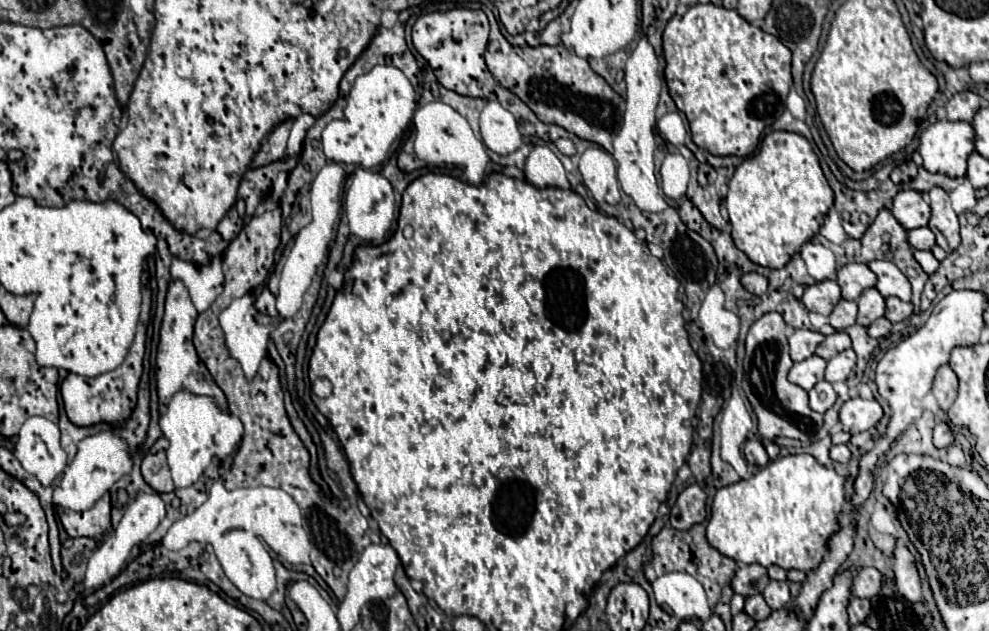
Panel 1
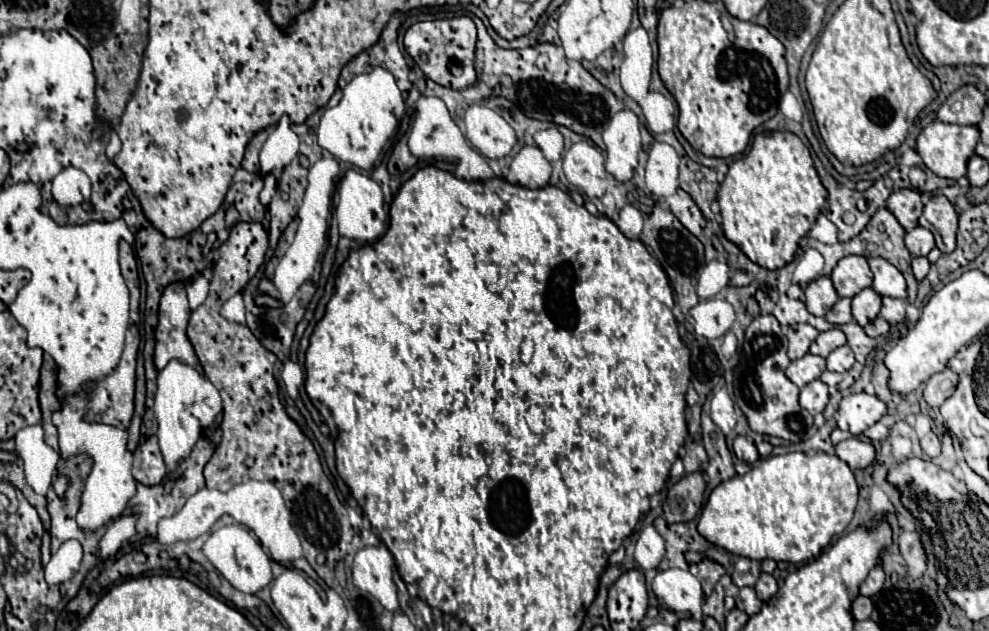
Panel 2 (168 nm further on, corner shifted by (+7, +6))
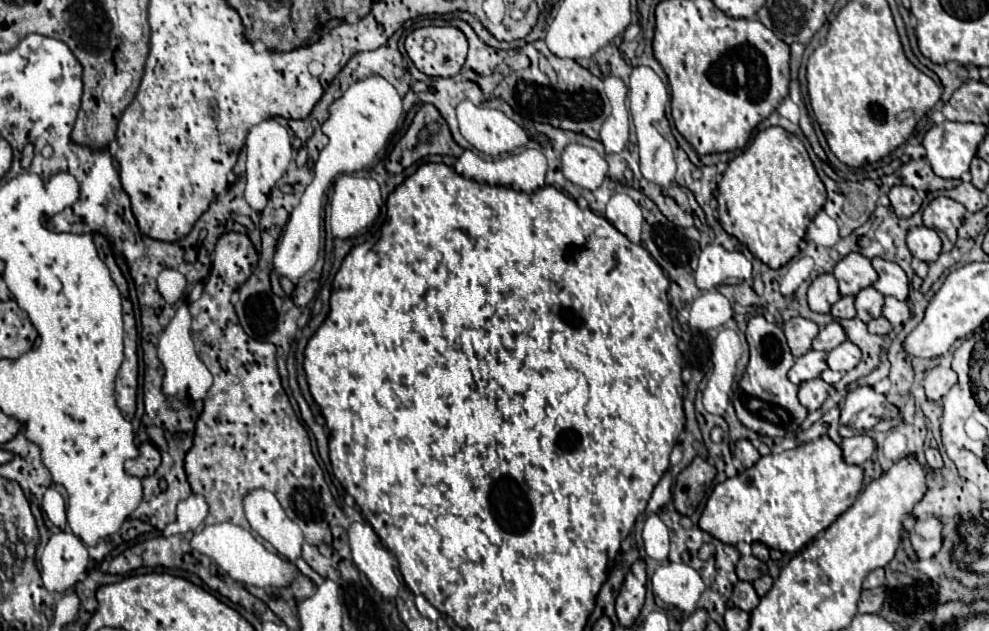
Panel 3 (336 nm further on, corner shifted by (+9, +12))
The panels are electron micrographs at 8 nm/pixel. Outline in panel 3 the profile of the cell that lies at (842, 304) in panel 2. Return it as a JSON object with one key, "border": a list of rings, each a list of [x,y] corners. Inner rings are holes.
{"border":[[[848,295],[848,297],[842,297],[838,303],[832,305],[832,315],[836,319],[852,319],[856,317],[856,311],[854,311],[854,297]]]}

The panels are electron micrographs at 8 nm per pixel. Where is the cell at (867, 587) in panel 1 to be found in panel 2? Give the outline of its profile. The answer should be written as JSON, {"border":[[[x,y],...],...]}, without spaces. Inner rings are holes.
{"border":[[[874,567],[866,581],[860,585],[860,595],[866,595],[866,597],[872,597],[876,593],[882,591],[882,585],[884,585],[884,571],[880,567]]]}

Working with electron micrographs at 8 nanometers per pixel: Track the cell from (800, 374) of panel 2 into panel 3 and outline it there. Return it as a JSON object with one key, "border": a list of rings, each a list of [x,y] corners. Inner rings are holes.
{"border":[[[810,349],[808,353],[804,353],[802,357],[796,359],[796,363],[792,365],[792,369],[788,371],[788,379],[794,385],[800,385],[802,381],[818,377],[826,367],[828,367],[826,365],[826,353]]]}

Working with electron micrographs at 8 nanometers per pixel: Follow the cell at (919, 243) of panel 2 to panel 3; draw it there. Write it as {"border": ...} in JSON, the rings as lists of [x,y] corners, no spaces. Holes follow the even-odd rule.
{"border":[[[924,225],[912,227],[908,231],[906,243],[908,243],[908,249],[912,251],[912,255],[926,261],[926,263],[936,261],[940,255],[940,249],[942,249],[942,241],[940,241],[938,233],[924,227]]]}

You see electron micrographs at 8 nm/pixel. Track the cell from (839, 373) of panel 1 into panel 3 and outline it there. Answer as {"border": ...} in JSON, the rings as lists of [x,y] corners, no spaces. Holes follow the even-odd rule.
{"border":[[[844,341],[828,353],[828,367],[840,373],[854,369],[858,361],[860,361],[860,349],[852,341]]]}

